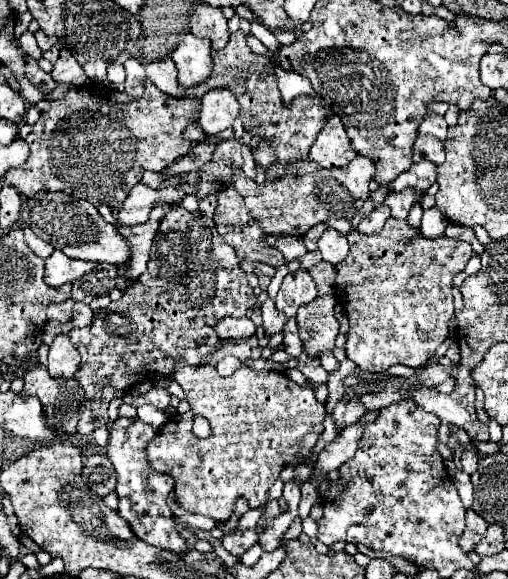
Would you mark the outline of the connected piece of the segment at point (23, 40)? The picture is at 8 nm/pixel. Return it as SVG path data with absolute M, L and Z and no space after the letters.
M24 32L24 34L20 36L20 44L22 44L22 50L24 50L28 56L32 56L34 60L40 60L40 58L42 58L42 50L38 48L36 38L34 38L32 32Z

